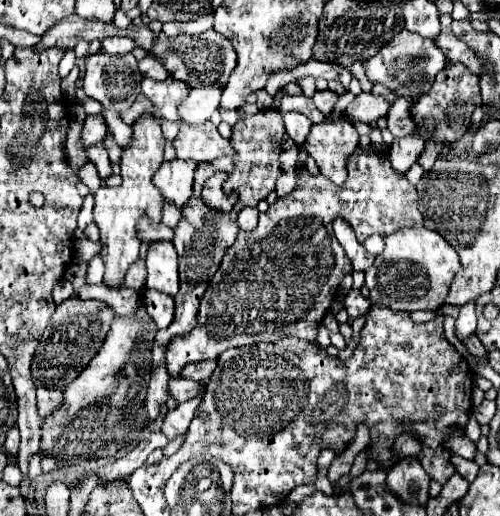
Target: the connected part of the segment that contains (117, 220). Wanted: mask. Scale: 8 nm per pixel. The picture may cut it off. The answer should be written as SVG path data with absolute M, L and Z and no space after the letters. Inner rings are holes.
M141 115L133 125L131 143L123 147L121 155L121 185L109 187L101 185L95 193L95 207L93 207L93 219L101 231L101 255L105 261L105 285L109 287L121 287L123 277L127 269L139 259L139 247L141 241L135 235L135 225L143 213L147 213L153 221L161 221L161 209L163 199L161 191L153 187L153 173L163 161L163 145L165 137L161 131L161 125L155 119L149 119L149 115Z

